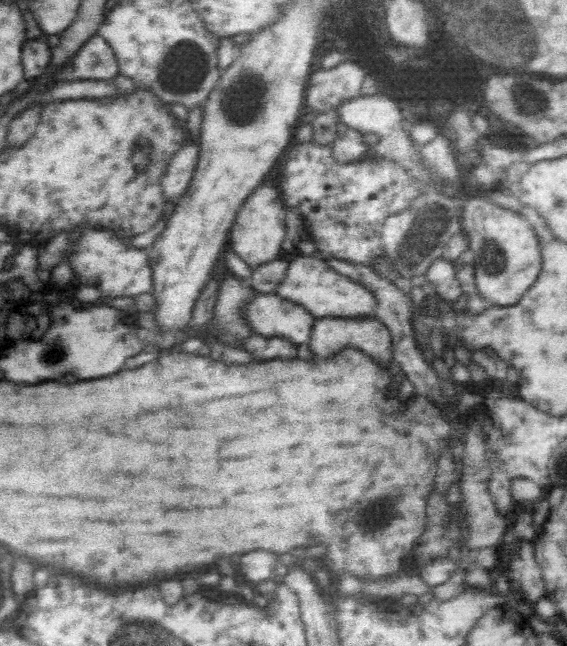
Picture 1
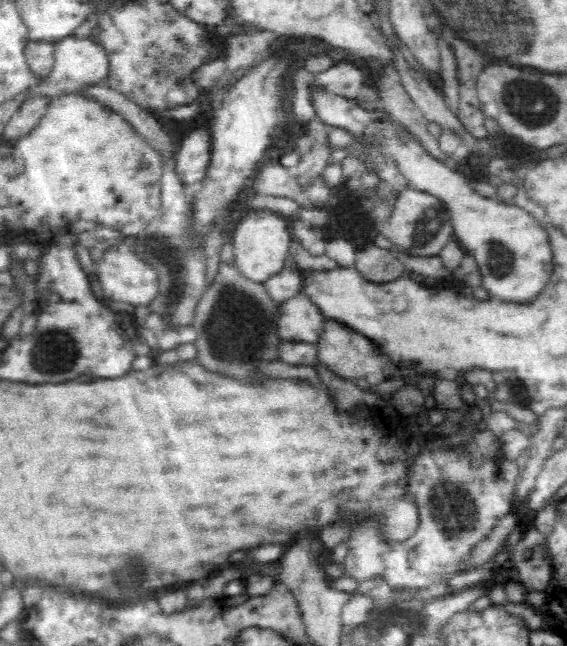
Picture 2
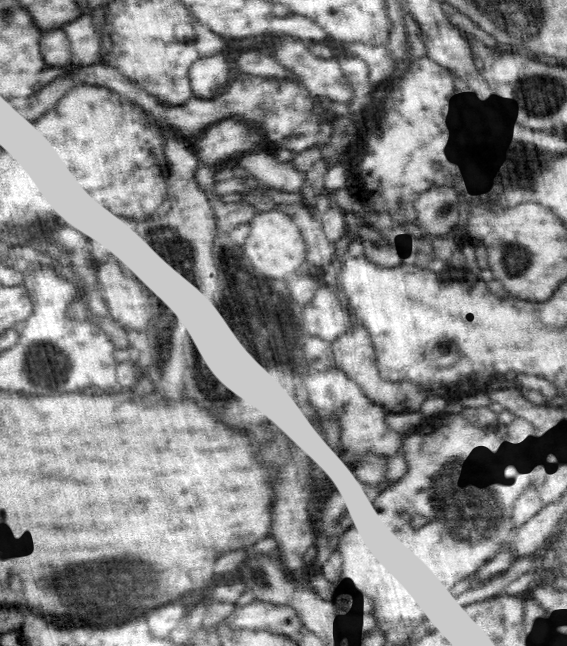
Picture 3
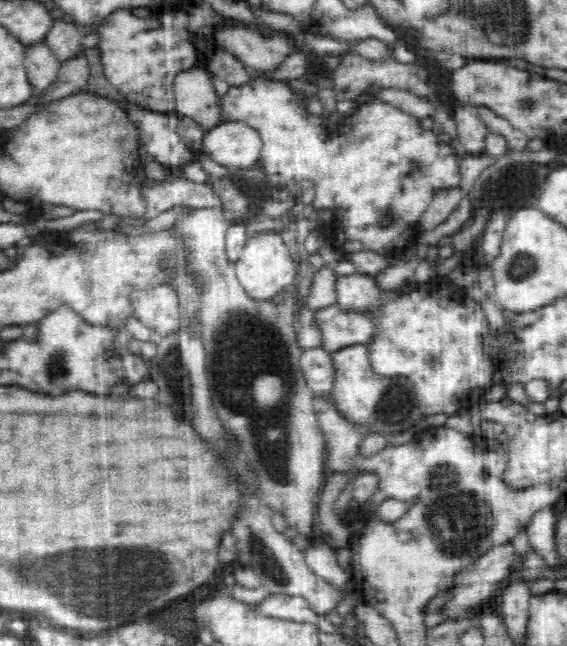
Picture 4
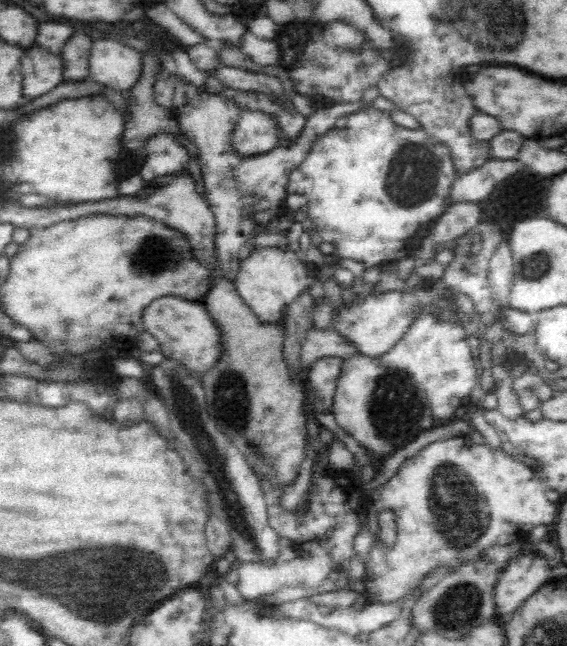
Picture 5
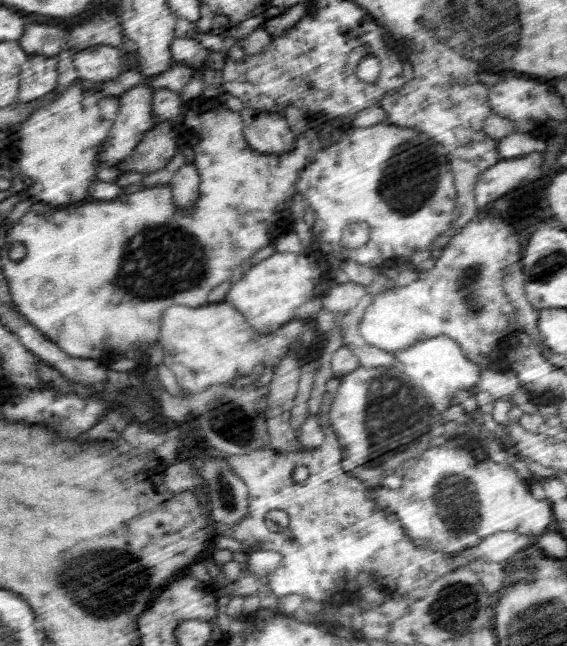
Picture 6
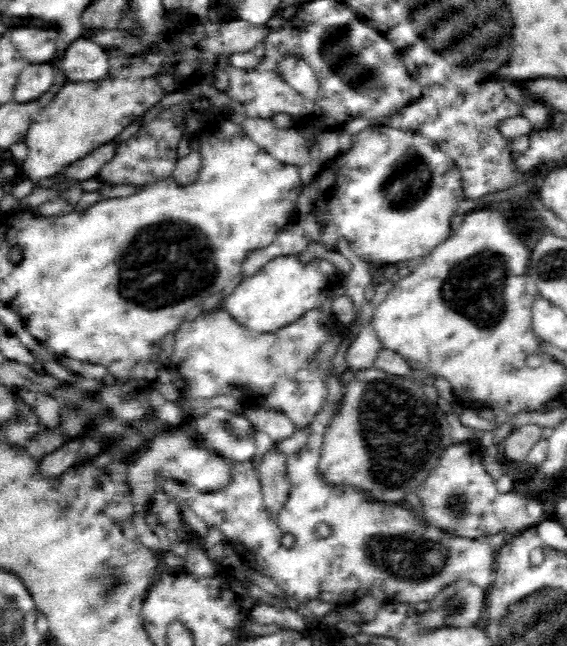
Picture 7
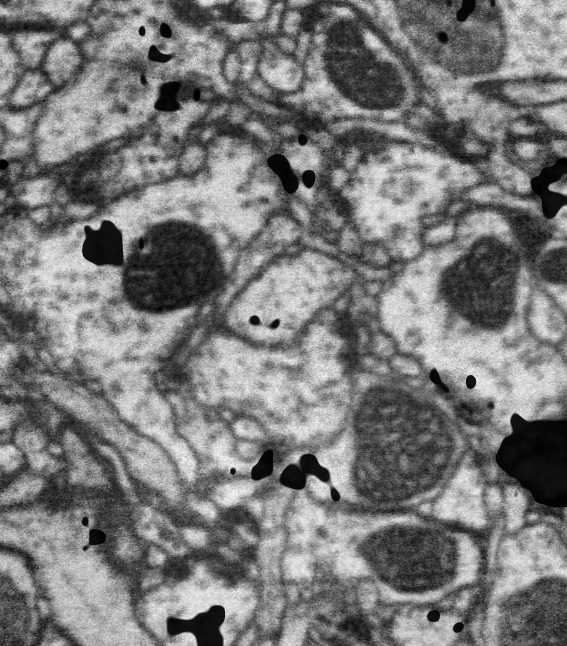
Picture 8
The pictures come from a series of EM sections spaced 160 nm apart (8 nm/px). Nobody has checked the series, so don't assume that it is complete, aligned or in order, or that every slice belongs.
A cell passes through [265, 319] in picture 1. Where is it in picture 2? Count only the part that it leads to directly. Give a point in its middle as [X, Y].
[299, 319]

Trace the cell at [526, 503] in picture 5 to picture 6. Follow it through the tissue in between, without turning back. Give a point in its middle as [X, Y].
[455, 498]

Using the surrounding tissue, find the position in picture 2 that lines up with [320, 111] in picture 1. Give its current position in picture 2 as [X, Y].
[320, 111]

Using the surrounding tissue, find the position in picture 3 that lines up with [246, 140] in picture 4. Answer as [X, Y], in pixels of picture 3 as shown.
[257, 131]

